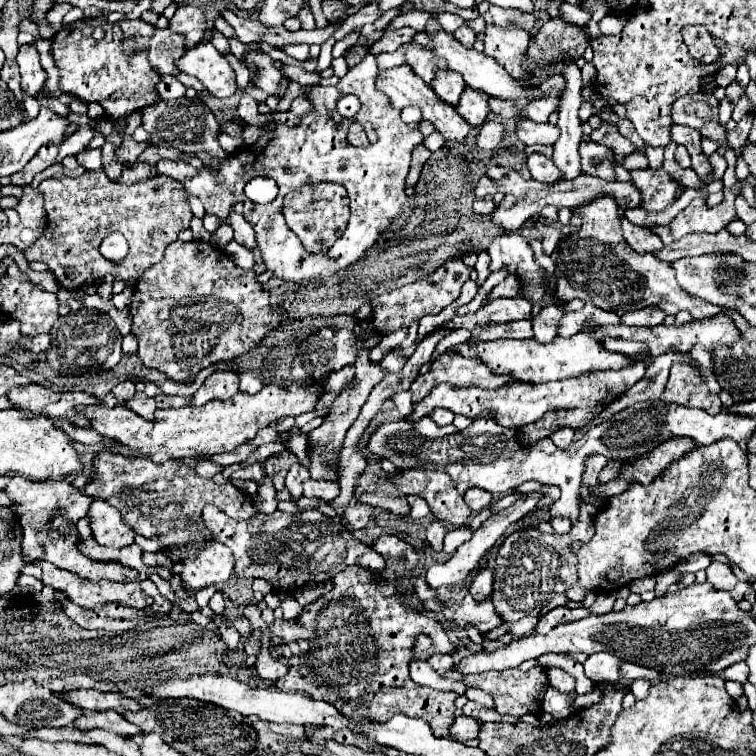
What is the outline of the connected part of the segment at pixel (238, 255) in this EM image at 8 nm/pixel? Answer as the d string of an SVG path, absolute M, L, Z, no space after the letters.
M231 241L229 243L229 247L225 247L225 254L228 257L233 259L233 263L235 265L239 265L241 269L253 269L255 267L255 255L253 255L253 251L249 251L247 247L243 247L243 245L239 245L239 243L235 243L235 241Z

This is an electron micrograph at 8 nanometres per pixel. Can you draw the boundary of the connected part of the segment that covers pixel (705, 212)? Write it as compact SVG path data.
M741 181L735 187L724 189L724 199L717 207L707 207L705 199L693 199L668 225L674 240L689 233L717 233L727 227L735 217L735 196L740 194Z

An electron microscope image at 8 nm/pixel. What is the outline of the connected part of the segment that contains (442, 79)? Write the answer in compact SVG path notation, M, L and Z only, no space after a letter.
M439 71L439 75L437 75L435 83L431 85L431 89L433 89L447 105L457 107L459 97L461 97L461 91L465 89L465 81L463 81L461 75L457 75L457 73L453 73L453 71L445 71L445 73Z

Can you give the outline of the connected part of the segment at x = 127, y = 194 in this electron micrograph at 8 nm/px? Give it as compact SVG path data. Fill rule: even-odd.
M85 171L75 179L67 175L49 177L41 181L37 191L45 199L47 227L23 255L27 261L47 263L59 285L71 291L77 291L83 285L97 285L105 275L121 277L123 281L129 281L131 277L139 279L149 265L161 261L165 247L177 241L177 235L183 229L189 229L193 219L181 183L163 175L127 187L109 181L103 171ZM113 231L123 233L129 241L129 255L121 265L107 263L99 253L101 241Z

